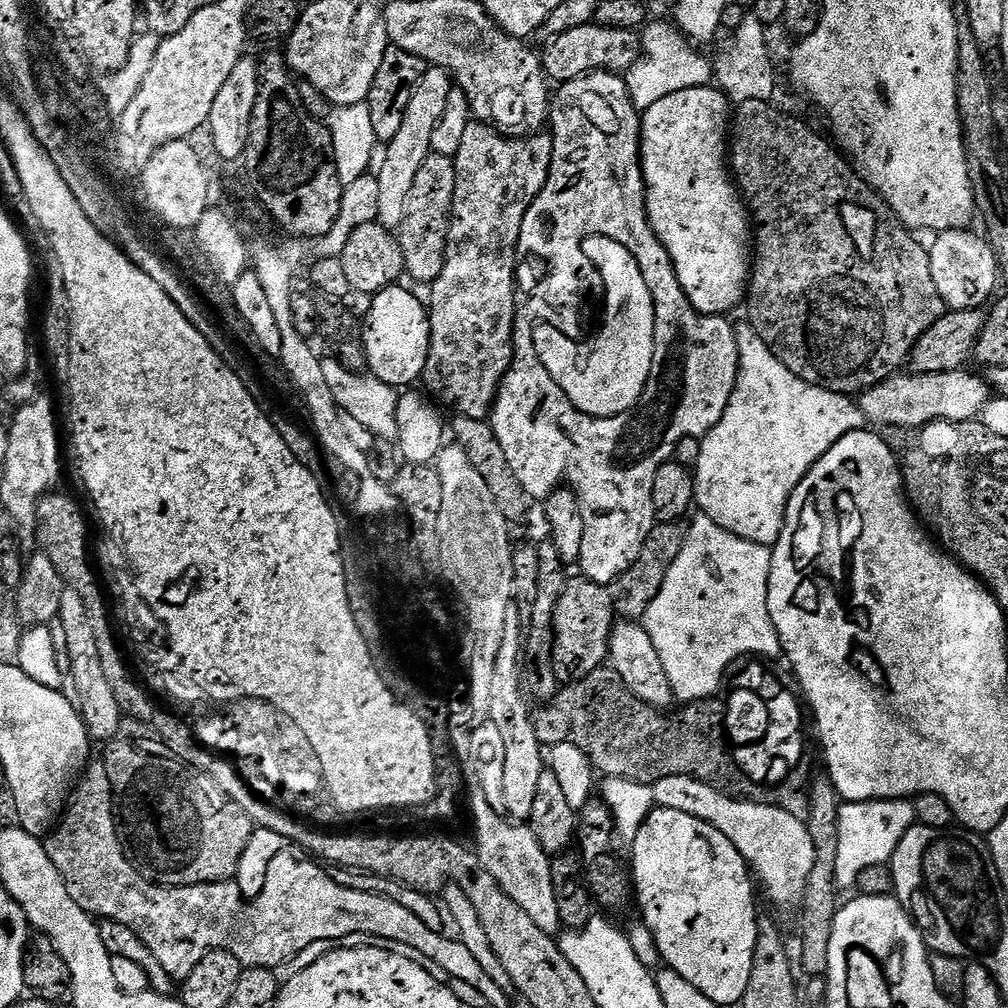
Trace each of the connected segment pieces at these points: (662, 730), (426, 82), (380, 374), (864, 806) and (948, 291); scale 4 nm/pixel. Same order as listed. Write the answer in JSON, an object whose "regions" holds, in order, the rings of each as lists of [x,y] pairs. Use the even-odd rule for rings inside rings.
{"regions":[[[[596,678],[577,680],[561,687],[555,698],[547,701],[540,713],[535,713],[536,737],[541,745],[578,746],[591,758],[593,769],[605,777],[617,776],[651,786],[662,778],[685,776],[706,782],[706,786],[714,786],[714,790],[735,800],[772,804],[786,810],[786,814],[794,814],[794,818],[807,821],[812,794],[810,785],[814,779],[811,766],[802,762],[781,784],[775,786],[764,787],[753,782],[732,758],[724,726],[726,704],[723,699],[685,703],[681,707],[684,709],[671,720],[661,709],[629,698],[623,687],[616,686],[612,692],[612,708],[616,712],[624,710],[628,713],[618,713],[616,720],[600,720],[600,703],[607,696],[607,690],[600,688]]],[[[429,67],[410,98],[410,106],[406,106],[402,127],[388,143],[386,166],[383,167],[382,174],[376,177],[378,182],[376,220],[383,228],[399,229],[402,218],[406,218],[406,206],[410,190],[414,190],[414,178],[418,175],[418,166],[422,166],[422,162],[426,162],[428,155],[433,152],[434,126],[438,126],[438,118],[442,118],[442,110],[446,110],[446,98],[450,98],[453,86],[454,81],[447,72],[443,72],[441,68]]],[[[393,286],[371,297],[372,309],[368,324],[363,325],[364,349],[368,359],[368,372],[377,380],[386,382],[397,390],[407,389],[421,379],[430,354],[429,309],[408,288]]],[[[861,800],[851,805],[852,812],[841,811],[838,822],[838,858],[836,885],[840,890],[855,889],[858,874],[866,866],[878,866],[891,861],[898,842],[916,824],[914,806],[903,800]]],[[[957,226],[941,232],[928,248],[934,286],[938,286],[938,294],[944,299],[945,309],[952,312],[961,312],[967,308],[983,309],[997,295],[996,284],[1000,280],[1000,267],[987,239],[979,231],[967,232],[966,229]]]]}

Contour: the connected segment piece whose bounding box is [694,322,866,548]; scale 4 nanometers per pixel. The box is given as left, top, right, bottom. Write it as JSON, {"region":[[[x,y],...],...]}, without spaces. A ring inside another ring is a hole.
{"region":[[[737,323],[735,329],[740,351],[740,373],[718,426],[714,426],[714,430],[710,430],[701,439],[702,454],[698,454],[694,469],[694,504],[703,515],[718,522],[722,530],[730,530],[730,534],[746,538],[746,542],[771,548],[782,534],[786,506],[798,482],[806,478],[814,462],[818,462],[818,458],[822,458],[822,454],[826,454],[826,450],[830,450],[838,438],[861,431],[866,421],[864,411],[851,395],[822,390],[790,374],[790,370],[786,370],[786,366],[782,366],[782,362],[778,362],[778,358],[769,350],[766,342],[758,338],[751,324]]]}

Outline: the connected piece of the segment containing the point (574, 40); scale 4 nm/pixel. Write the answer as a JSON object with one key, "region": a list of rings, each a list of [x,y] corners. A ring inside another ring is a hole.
{"region":[[[595,22],[586,26],[578,26],[574,30],[566,30],[566,34],[558,34],[547,41],[542,63],[544,74],[549,81],[557,85],[570,82],[579,76],[586,76],[589,72],[614,72],[623,74],[642,54],[642,40],[630,28],[604,28]]]}

